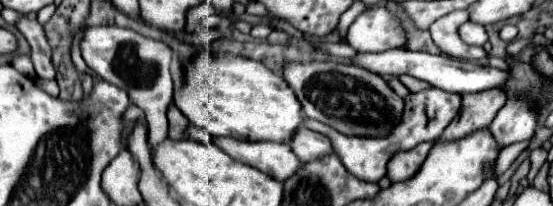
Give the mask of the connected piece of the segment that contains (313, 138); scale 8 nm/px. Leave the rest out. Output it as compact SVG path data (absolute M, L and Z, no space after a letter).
M306 126L296 130L296 138L292 138L290 146L292 146L292 150L296 150L296 154L302 162L314 162L314 160L322 160L322 158L334 154L332 140Z

